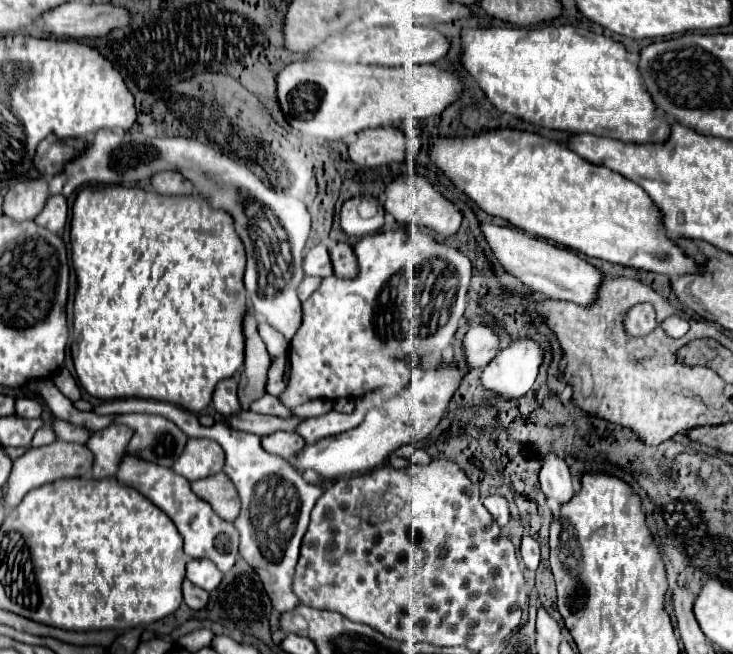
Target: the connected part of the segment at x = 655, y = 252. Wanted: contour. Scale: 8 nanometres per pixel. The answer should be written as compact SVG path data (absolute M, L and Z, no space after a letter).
M496 129L468 139L436 139L432 141L430 157L478 207L490 215L510 221L514 227L530 235L576 249L588 257L604 259L632 269L662 273L672 279L704 269L700 263L688 257L666 231L662 225L662 211L652 203L640 185L634 185L634 181L608 167L582 159L552 139L518 129Z

